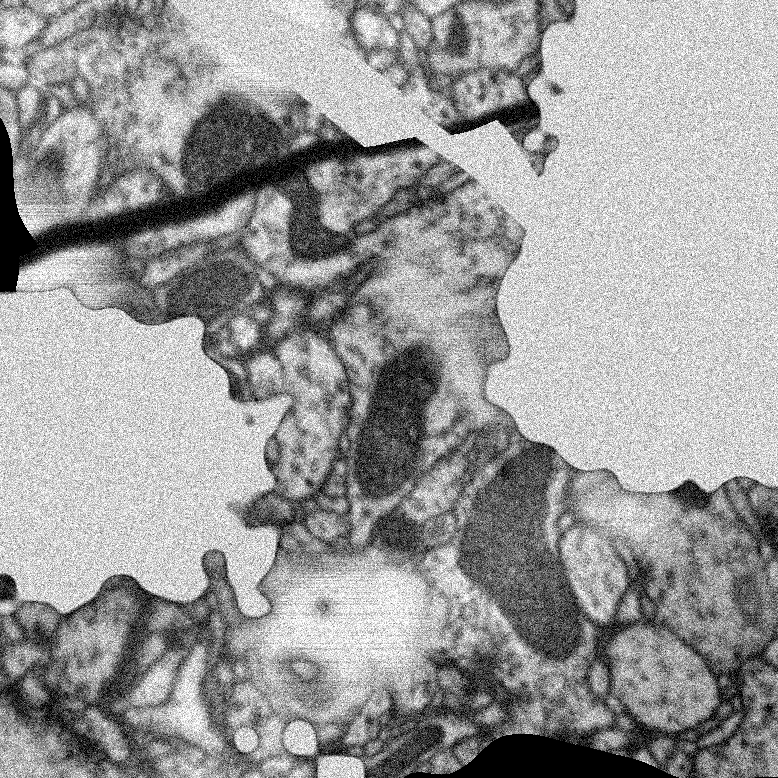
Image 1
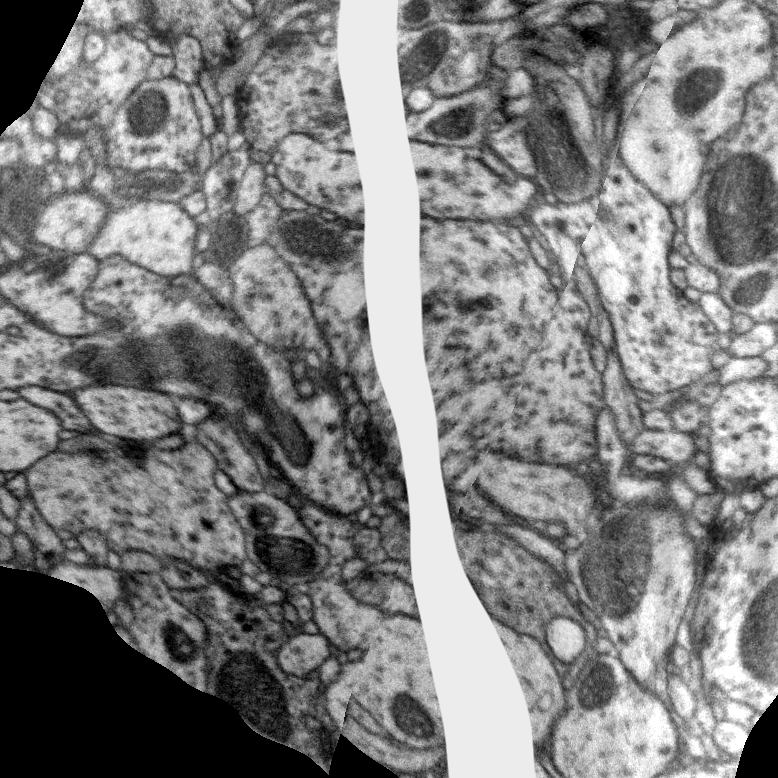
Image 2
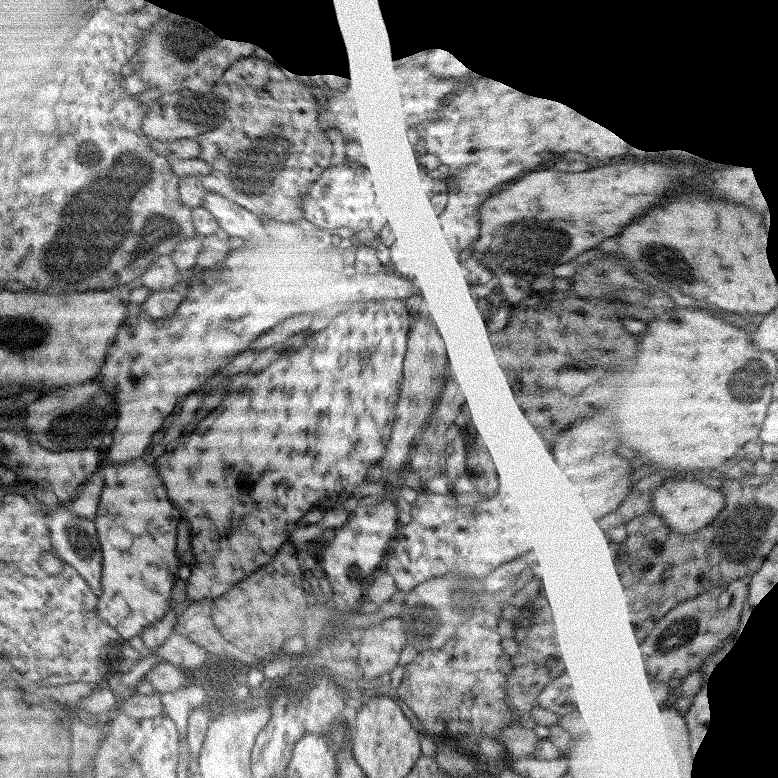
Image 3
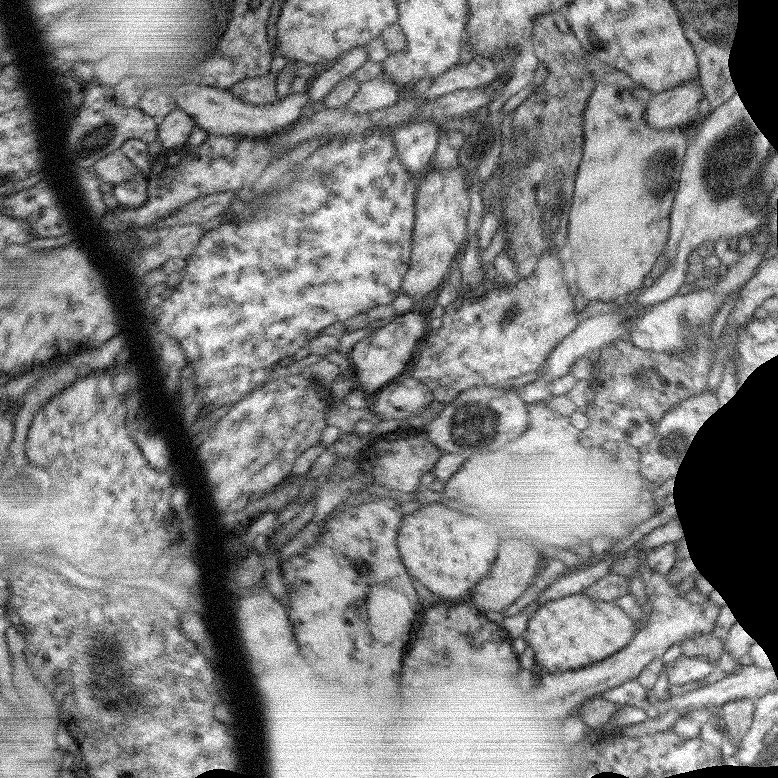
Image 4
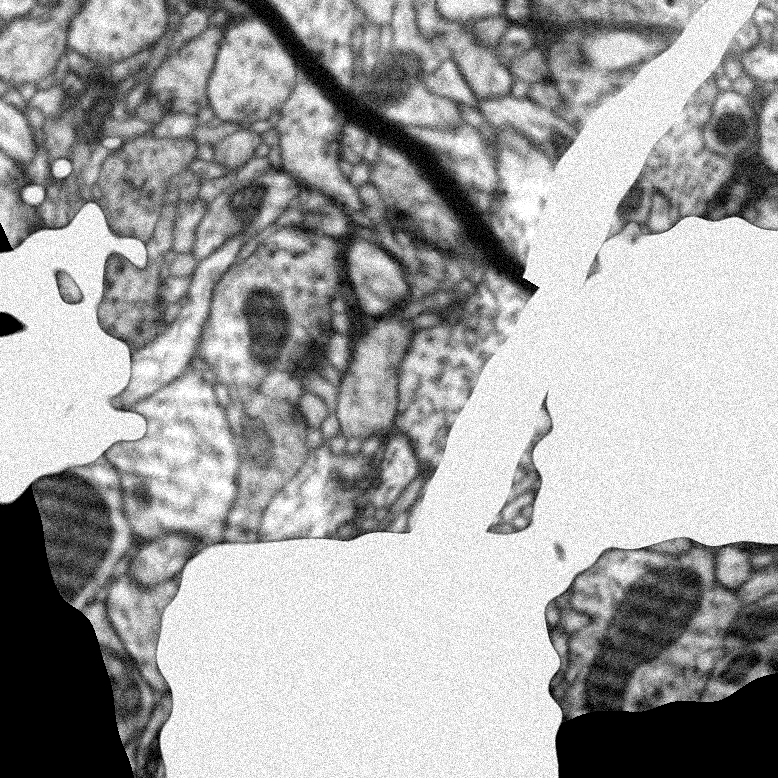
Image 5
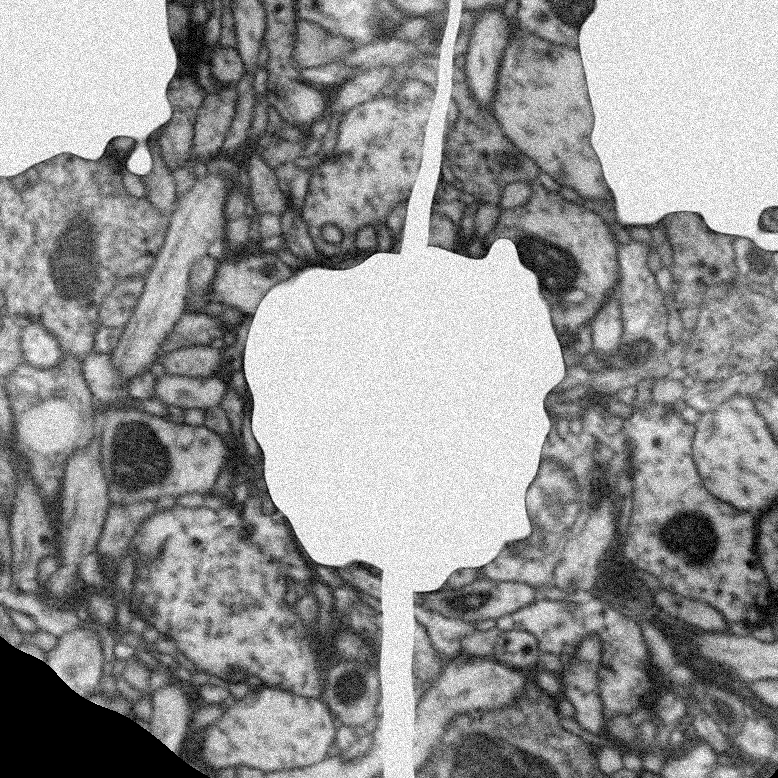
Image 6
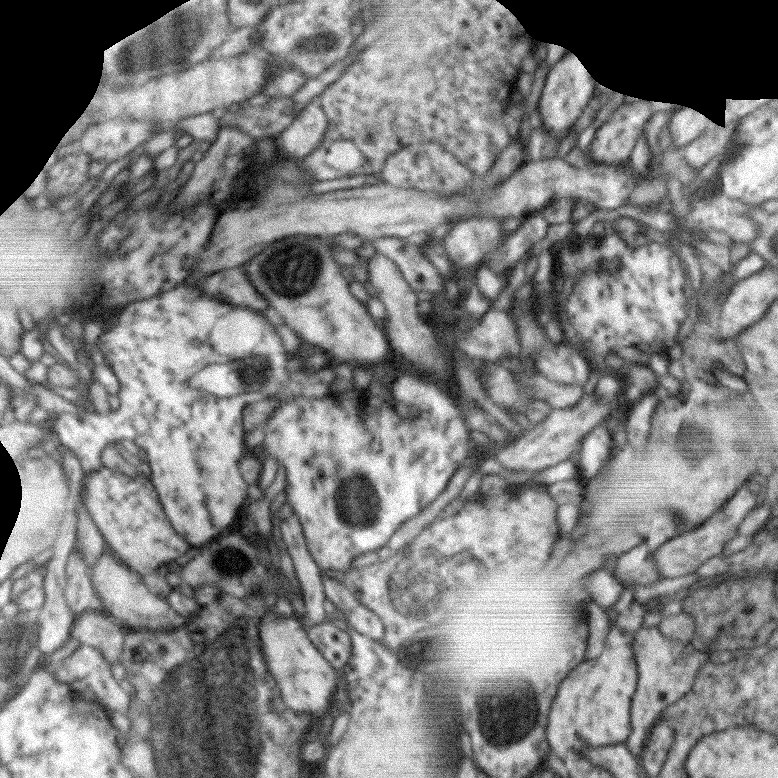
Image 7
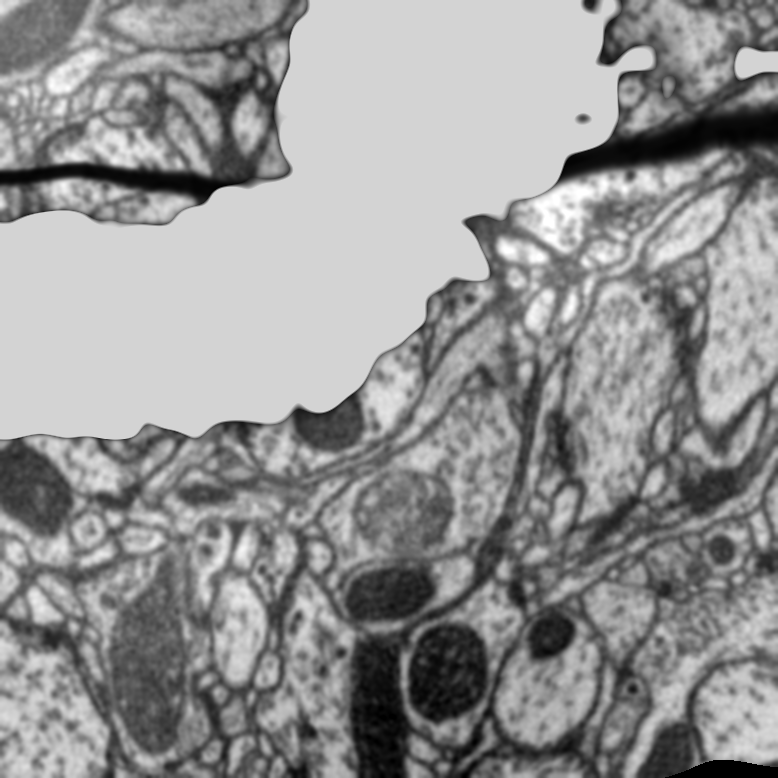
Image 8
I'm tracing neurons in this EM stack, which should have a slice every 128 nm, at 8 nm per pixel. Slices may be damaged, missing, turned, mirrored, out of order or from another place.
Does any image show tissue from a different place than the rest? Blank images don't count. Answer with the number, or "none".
none

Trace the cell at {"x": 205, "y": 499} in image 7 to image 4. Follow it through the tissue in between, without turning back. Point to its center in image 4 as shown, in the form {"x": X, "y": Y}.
{"x": 83, "y": 296}

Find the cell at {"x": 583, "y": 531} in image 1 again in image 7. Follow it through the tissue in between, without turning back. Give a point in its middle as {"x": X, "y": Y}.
{"x": 593, "y": 693}

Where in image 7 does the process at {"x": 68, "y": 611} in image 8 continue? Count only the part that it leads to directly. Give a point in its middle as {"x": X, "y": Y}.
{"x": 91, "y": 627}

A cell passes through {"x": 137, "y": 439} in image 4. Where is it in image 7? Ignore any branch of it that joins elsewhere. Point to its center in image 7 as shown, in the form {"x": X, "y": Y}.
{"x": 361, "y": 620}

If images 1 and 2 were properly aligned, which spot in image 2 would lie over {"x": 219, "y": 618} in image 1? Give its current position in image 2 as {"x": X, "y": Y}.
{"x": 209, "y": 55}

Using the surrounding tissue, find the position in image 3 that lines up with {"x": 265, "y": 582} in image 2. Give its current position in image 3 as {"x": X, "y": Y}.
{"x": 506, "y": 596}

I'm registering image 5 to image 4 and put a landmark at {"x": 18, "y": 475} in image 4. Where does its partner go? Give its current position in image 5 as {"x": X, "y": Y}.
{"x": 744, "y": 142}

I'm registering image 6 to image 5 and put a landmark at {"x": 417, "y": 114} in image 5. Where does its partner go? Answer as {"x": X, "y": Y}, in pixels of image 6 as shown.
{"x": 561, "y": 555}

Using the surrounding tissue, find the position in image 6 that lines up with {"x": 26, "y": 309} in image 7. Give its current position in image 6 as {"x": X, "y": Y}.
{"x": 57, "y": 643}

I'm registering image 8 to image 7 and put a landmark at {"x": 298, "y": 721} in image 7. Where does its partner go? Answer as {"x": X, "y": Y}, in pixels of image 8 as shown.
{"x": 222, "y": 652}

